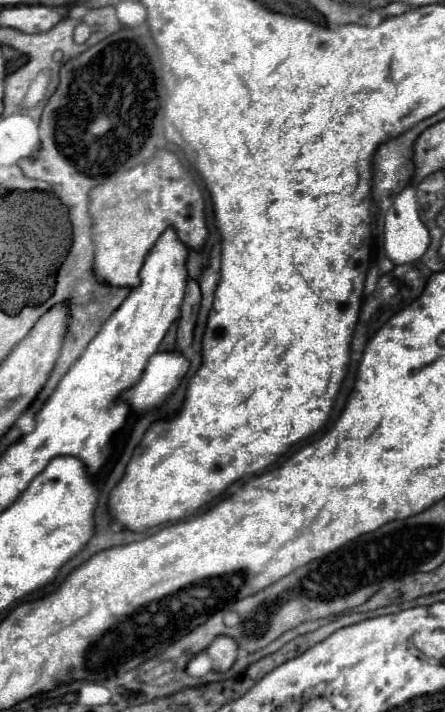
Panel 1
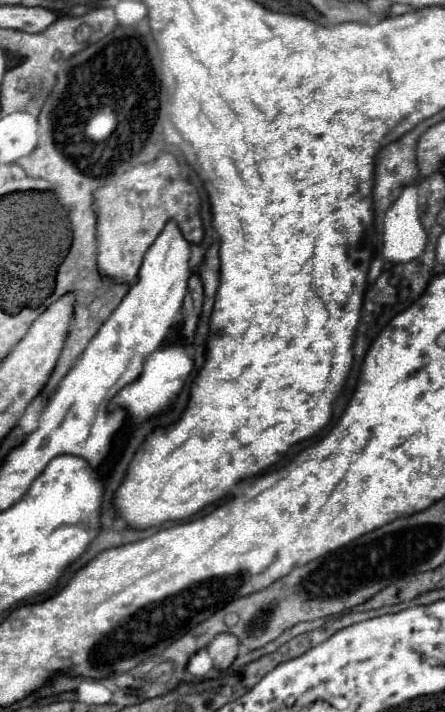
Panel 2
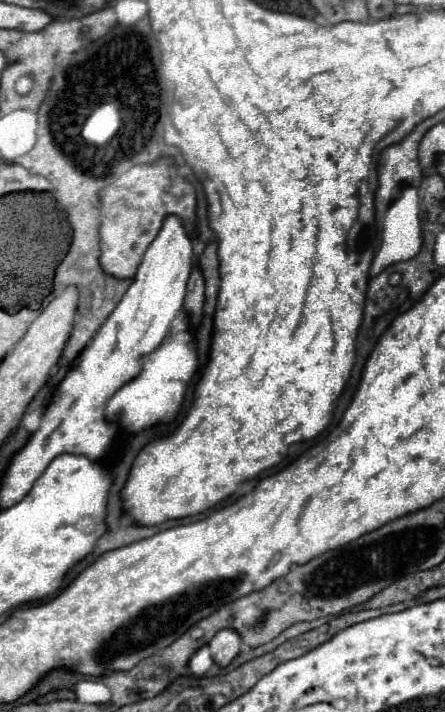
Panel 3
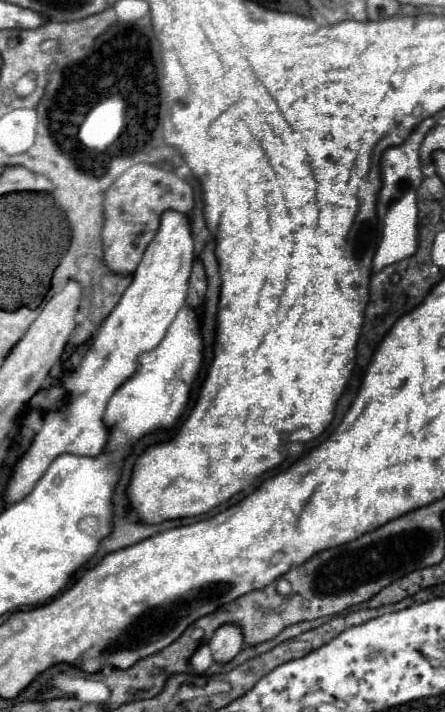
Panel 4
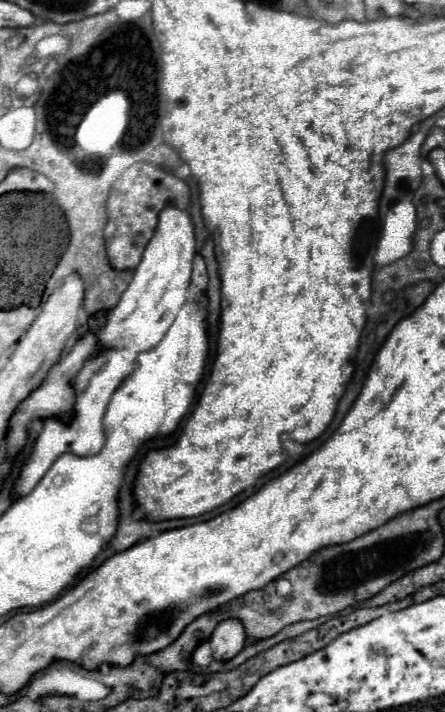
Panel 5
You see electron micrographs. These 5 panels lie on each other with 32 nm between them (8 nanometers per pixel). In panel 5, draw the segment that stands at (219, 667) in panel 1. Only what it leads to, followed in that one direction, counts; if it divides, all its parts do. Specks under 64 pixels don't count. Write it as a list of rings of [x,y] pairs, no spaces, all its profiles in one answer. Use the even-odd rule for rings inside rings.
[[[238,618],[222,620],[210,636],[210,646],[216,660],[230,660],[234,658],[246,644],[246,632]]]

